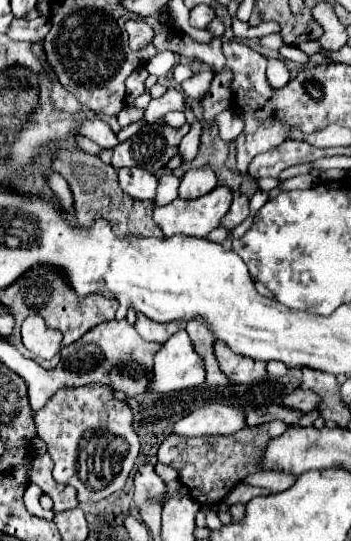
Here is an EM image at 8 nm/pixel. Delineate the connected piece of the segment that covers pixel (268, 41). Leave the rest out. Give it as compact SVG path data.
M281 32L279 34L269 34L269 36L263 36L261 38L261 46L263 48L269 48L269 50L281 50L285 46L283 38L281 38Z

